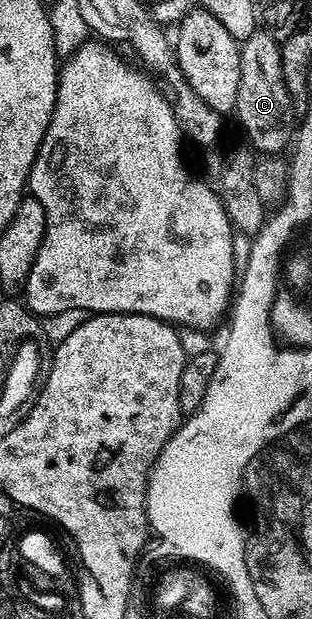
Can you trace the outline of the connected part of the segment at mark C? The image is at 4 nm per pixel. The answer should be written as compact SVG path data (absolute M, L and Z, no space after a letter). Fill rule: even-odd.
M256 32L241 43L240 49L240 88L236 92L233 113L238 114L238 122L246 132L245 141L259 155L281 155L282 149L291 145L296 134L296 106L284 84L282 50L269 32Z

